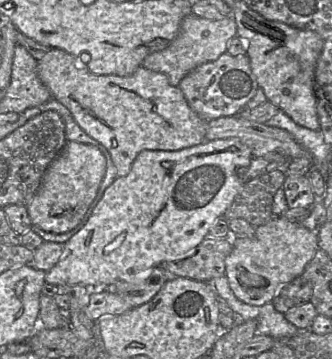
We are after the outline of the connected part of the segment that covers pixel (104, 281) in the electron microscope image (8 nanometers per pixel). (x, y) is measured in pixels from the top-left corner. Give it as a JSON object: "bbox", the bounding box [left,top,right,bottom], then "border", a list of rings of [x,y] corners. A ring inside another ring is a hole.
{"bbox":[45,138,253,287],"border":[[[236,138],[203,142],[178,151],[141,151],[130,172],[107,187],[86,224],[64,243],[62,257],[46,272],[45,282],[58,286],[108,287],[119,281],[133,281],[135,276],[143,276],[162,262],[186,258],[233,202],[245,183],[237,175],[237,169],[248,167],[253,158],[250,149]]]}

